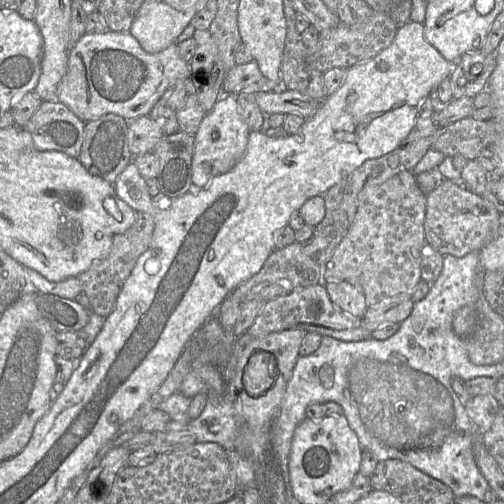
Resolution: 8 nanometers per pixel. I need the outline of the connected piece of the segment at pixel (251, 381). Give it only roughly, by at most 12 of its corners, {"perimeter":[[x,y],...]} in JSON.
{"perimeter":[[250,356],[242,382],[251,397],[262,395],[274,379],[274,358]]}

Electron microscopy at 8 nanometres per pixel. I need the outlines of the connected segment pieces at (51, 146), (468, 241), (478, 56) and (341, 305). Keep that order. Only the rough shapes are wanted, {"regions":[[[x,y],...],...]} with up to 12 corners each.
{"regions":[[[43,101],[23,128],[36,150],[77,158],[85,122]],[[442,179],[426,194],[425,245],[461,258],[497,235],[501,213]],[[461,55],[449,76],[453,99],[487,87],[495,55]],[[324,285],[331,302],[361,319],[367,309],[360,285]]]}

